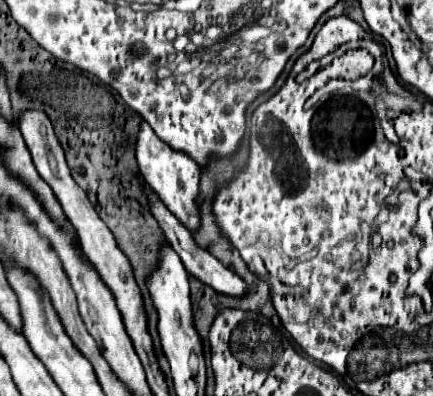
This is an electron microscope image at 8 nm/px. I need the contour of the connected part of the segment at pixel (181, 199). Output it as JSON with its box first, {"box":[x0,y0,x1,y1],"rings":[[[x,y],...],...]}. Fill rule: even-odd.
{"box":[135,121,199,231],"rings":[[[141,121],[141,125],[139,125],[135,157],[137,157],[139,171],[143,173],[149,187],[159,195],[159,199],[167,205],[167,209],[171,213],[175,213],[175,217],[179,217],[179,221],[189,231],[195,231],[199,227],[199,211],[195,205],[195,197],[199,193],[199,167],[197,167],[197,163],[191,157],[187,157],[187,153],[171,149],[163,139],[157,137],[157,133],[145,121]]]}

